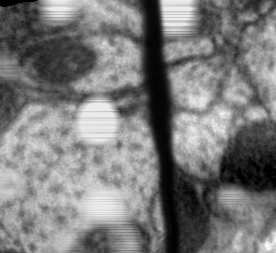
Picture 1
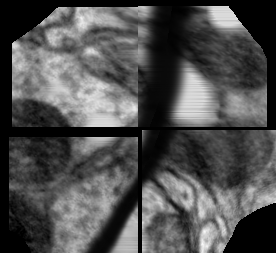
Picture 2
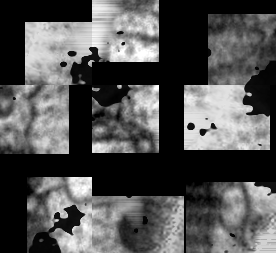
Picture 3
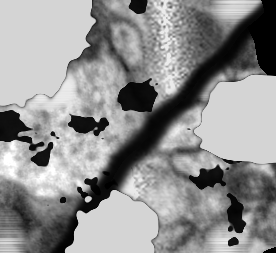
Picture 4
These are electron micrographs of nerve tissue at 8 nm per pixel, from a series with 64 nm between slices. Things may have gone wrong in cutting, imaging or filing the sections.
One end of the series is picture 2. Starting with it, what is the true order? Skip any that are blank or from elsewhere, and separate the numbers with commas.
2, 4, 3, 1

